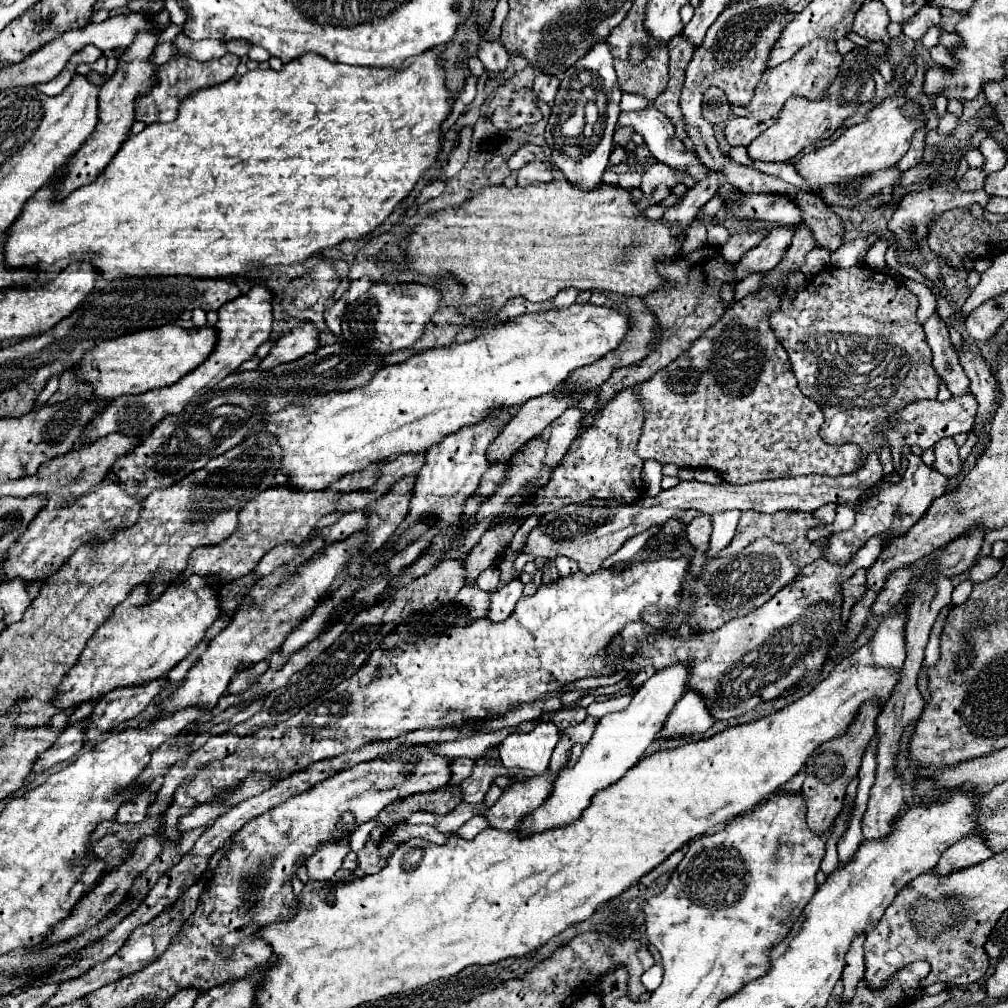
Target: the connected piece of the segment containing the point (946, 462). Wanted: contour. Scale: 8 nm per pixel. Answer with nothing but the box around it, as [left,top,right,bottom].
[934,439,960,477]

